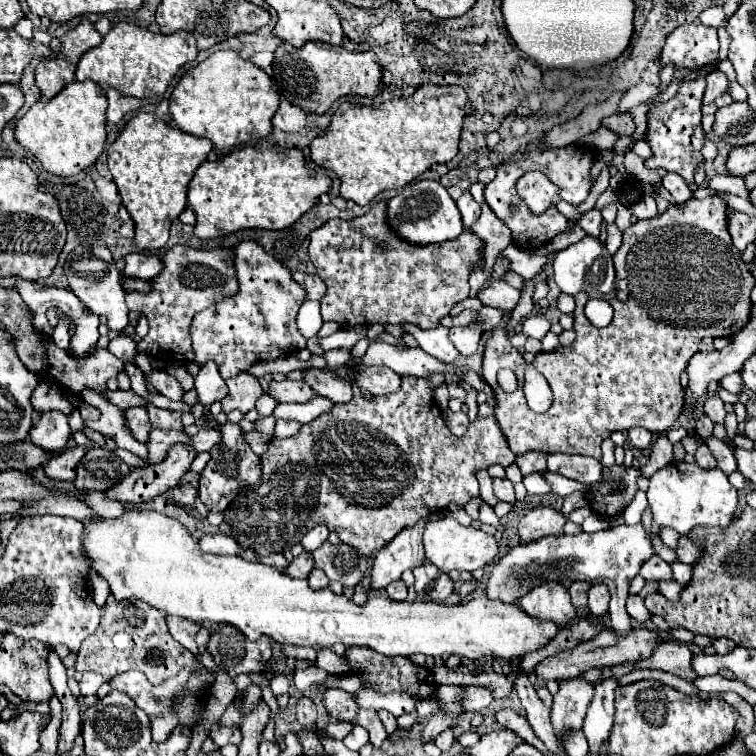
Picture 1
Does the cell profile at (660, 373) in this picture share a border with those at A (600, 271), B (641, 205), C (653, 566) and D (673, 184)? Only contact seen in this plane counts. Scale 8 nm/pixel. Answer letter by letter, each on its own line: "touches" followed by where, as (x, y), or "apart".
A: touches (602, 292)
B: touches (648, 218)
C: apart
D: touches (682, 203)

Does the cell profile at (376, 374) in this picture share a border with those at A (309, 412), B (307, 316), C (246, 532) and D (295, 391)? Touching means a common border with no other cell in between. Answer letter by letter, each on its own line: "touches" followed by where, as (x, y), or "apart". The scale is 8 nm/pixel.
A: apart
B: apart
C: touches (390, 392)
D: apart

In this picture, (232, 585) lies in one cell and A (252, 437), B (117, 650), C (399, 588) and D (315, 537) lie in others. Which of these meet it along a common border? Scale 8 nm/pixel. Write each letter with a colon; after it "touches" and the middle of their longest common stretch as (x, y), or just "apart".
A: apart
B: touches (141, 600)
C: touches (393, 599)
D: apart

